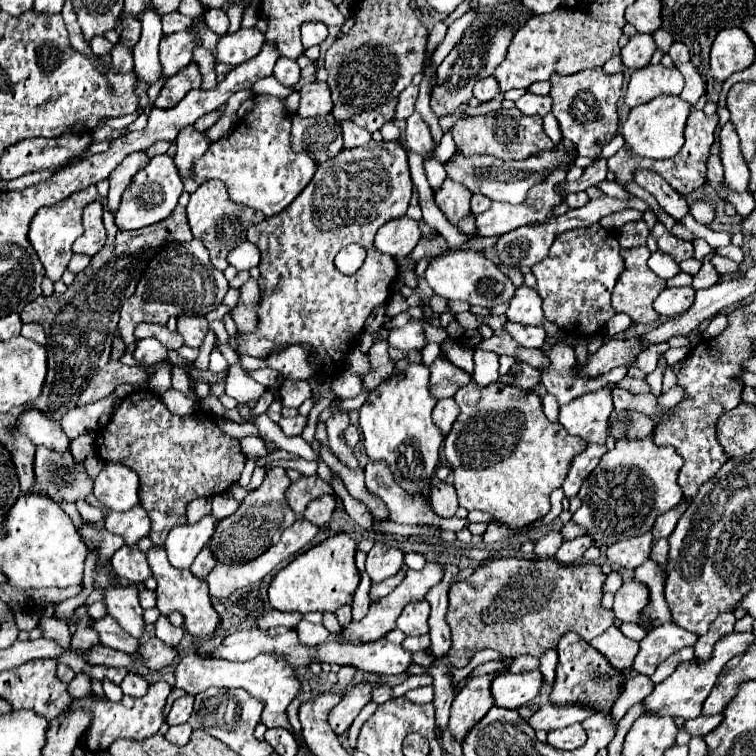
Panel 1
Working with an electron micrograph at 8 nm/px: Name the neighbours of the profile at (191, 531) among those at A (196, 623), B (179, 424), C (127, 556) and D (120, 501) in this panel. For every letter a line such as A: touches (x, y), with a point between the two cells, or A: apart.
A: touches (170, 562)
B: touches (170, 530)
C: apart
D: apart

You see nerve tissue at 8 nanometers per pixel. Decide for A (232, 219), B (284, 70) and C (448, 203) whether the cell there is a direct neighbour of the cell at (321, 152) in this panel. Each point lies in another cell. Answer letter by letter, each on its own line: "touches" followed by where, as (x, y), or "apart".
A: apart
B: apart
C: apart

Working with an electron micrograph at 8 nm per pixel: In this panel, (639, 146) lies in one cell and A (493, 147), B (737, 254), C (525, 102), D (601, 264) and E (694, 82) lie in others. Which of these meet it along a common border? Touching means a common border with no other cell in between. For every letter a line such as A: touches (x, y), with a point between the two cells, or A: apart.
A: apart
B: apart
C: apart
D: apart
E: touches (686, 101)

